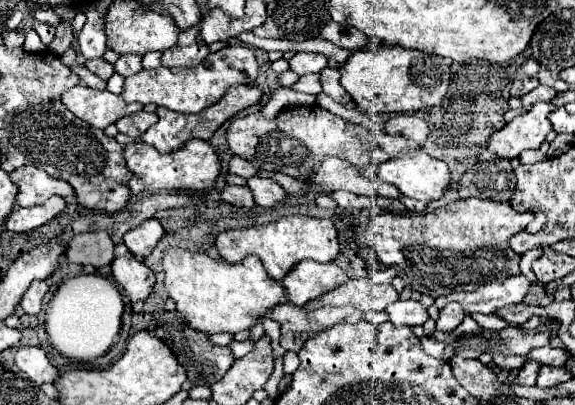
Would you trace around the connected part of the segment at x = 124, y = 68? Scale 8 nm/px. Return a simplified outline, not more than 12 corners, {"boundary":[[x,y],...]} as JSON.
{"boundary":[[120,56],[114,64],[120,76],[128,78],[142,70],[142,56]]}

